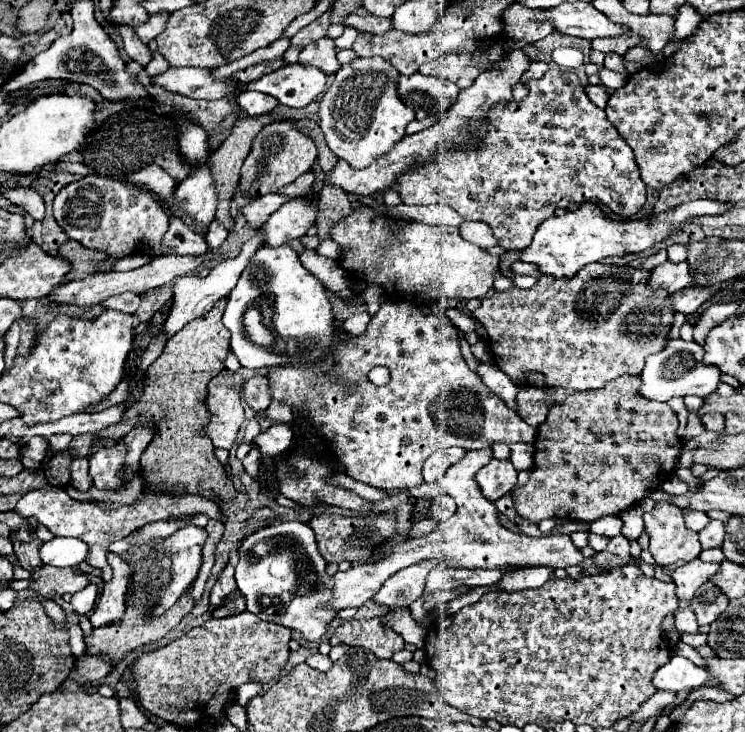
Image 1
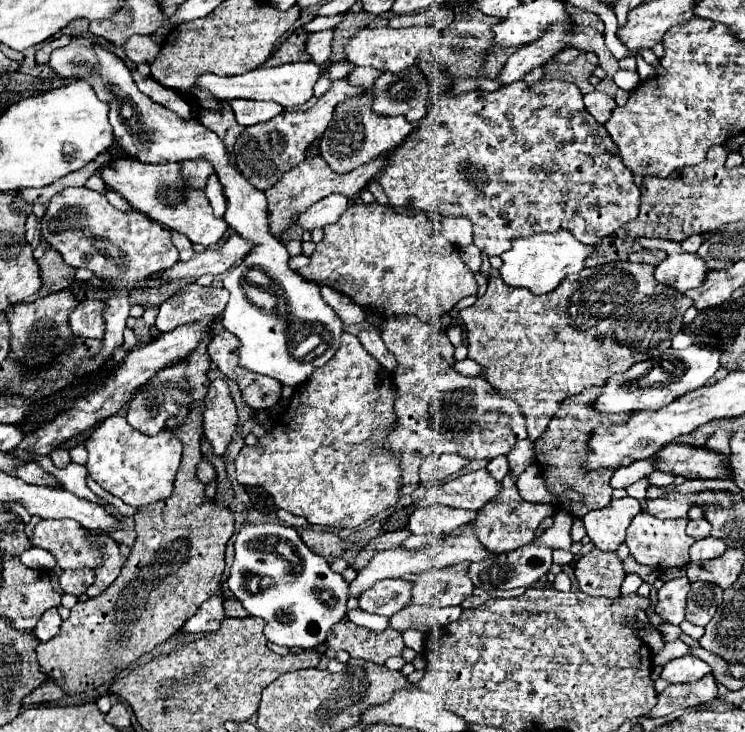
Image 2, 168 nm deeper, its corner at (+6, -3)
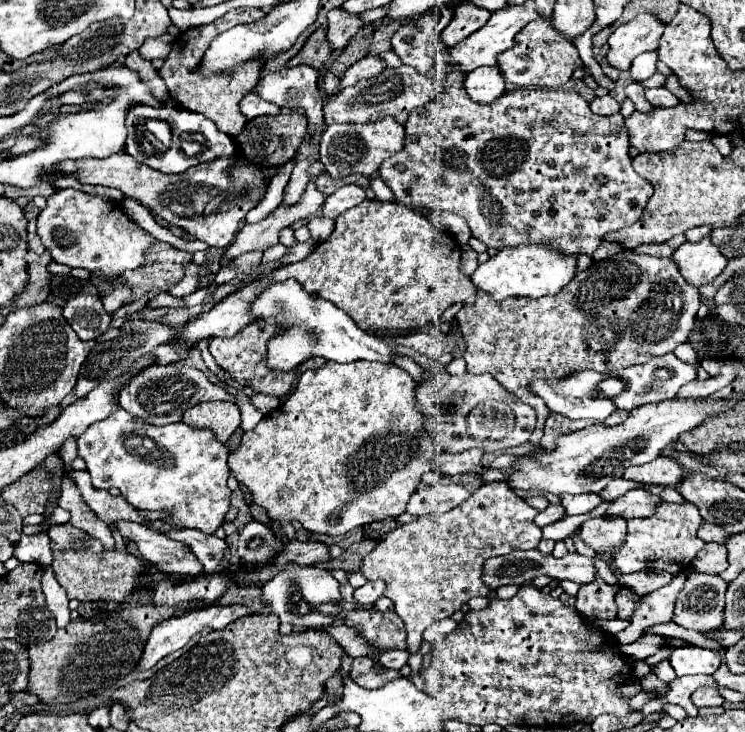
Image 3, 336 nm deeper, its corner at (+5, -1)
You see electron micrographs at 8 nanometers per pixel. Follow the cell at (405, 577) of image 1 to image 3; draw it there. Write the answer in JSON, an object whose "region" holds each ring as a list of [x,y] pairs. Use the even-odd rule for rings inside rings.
{"region":[[[368,581],[364,587],[354,591],[354,599],[358,603],[362,603],[362,605],[364,603],[374,605],[384,595],[384,591],[386,591],[386,583],[384,581]]]}

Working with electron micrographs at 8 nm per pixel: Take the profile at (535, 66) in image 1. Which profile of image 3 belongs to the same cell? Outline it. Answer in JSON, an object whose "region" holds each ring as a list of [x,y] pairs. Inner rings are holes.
{"region":[[[546,19],[528,23],[522,29],[522,35],[518,35],[518,45],[498,57],[498,67],[508,81],[518,87],[532,89],[560,89],[580,65],[582,61],[578,59],[576,47],[572,43],[566,43],[566,39],[558,39],[558,35],[550,31],[550,21]]]}

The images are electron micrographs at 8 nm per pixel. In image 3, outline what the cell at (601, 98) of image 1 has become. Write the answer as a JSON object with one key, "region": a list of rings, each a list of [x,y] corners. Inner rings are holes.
{"region":[[[604,95],[604,97],[594,97],[590,101],[590,109],[598,115],[612,115],[620,111],[620,105],[610,95]]]}

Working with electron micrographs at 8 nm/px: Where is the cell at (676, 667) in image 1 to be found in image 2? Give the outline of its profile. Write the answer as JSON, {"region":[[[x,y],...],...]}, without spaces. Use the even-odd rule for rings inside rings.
{"region":[[[685,655],[685,657],[669,661],[663,667],[661,677],[669,683],[695,683],[711,673],[713,673],[713,669],[705,661],[701,661],[693,655]]]}

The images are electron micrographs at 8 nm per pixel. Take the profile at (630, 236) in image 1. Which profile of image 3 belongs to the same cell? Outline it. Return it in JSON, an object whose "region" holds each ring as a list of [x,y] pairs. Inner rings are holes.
{"region":[[[538,243],[538,245],[516,245],[516,247],[504,247],[498,251],[498,255],[490,257],[486,263],[478,265],[478,269],[472,273],[472,283],[478,289],[484,289],[494,299],[504,297],[544,297],[544,295],[556,295],[576,273],[576,261],[578,255],[564,255],[562,251]]]}

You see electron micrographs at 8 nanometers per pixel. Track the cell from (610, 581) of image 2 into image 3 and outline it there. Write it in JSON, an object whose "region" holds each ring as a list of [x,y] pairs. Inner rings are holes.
{"region":[[[596,577],[592,583],[580,585],[576,607],[588,619],[616,619],[616,593],[618,585],[604,583],[602,577]]]}

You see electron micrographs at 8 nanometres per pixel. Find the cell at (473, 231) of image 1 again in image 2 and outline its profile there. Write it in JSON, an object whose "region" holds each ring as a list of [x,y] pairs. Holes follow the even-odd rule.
{"region":[[[427,213],[433,225],[439,229],[439,233],[451,241],[457,247],[467,247],[473,243],[473,231],[471,231],[471,221],[461,219],[461,217],[441,217],[437,213]]]}

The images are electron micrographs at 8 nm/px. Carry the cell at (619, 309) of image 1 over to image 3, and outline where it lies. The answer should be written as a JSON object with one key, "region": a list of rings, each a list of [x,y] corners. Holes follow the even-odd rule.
{"region":[[[622,251],[610,259],[596,261],[586,271],[578,271],[570,279],[570,283],[556,295],[542,299],[506,297],[502,301],[492,299],[492,295],[478,297],[476,301],[466,303],[456,313],[456,321],[466,341],[464,359],[468,363],[468,371],[490,373],[502,387],[506,387],[512,395],[516,395],[518,399],[522,399],[522,403],[530,405],[536,411],[538,423],[530,437],[530,443],[538,447],[550,409],[536,393],[532,393],[530,383],[534,379],[564,379],[580,369],[594,369],[606,373],[650,361],[656,355],[666,355],[674,351],[678,343],[684,343],[688,339],[688,333],[694,327],[698,307],[698,289],[690,287],[690,283],[682,279],[670,259]]]}

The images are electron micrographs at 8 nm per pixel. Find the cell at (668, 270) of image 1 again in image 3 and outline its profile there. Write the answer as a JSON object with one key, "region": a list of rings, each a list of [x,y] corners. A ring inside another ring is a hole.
{"region":[[[708,237],[698,243],[682,243],[672,253],[672,261],[676,263],[682,277],[694,287],[712,283],[728,263],[728,259],[720,255],[718,247],[714,247]]]}

